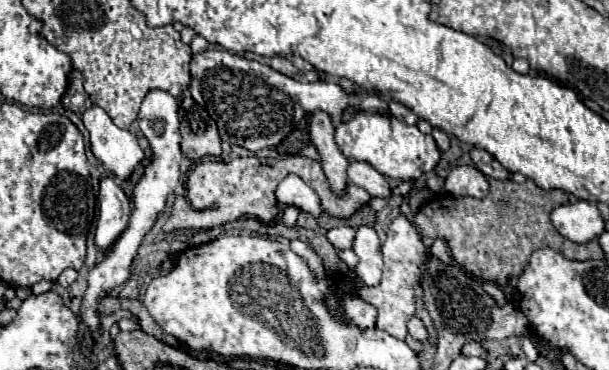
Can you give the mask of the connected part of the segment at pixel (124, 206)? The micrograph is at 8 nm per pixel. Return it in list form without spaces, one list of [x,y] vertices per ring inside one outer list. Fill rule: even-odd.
[[[112,178],[102,180],[98,198],[100,198],[100,216],[96,228],[96,246],[102,252],[108,252],[130,222],[130,200]]]

